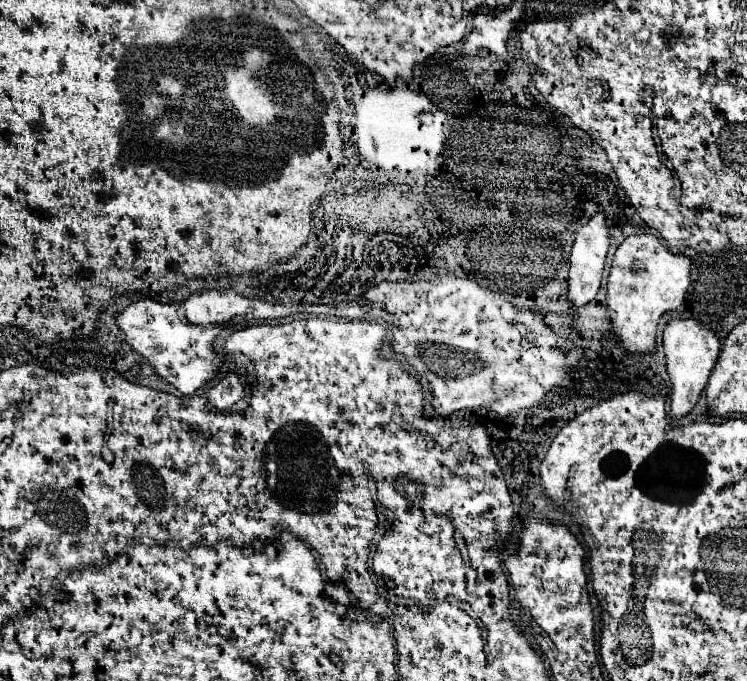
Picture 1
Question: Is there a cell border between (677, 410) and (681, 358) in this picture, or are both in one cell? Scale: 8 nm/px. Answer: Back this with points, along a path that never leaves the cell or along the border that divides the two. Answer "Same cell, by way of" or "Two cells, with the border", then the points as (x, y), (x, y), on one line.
Same cell, by way of (678, 383)

